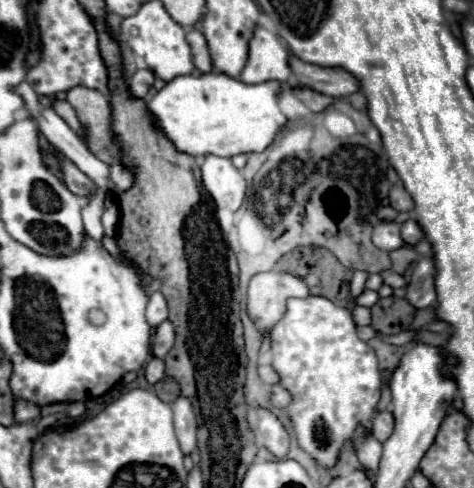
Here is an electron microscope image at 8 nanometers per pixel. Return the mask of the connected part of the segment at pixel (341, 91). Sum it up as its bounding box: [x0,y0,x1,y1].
[289,56,359,98]

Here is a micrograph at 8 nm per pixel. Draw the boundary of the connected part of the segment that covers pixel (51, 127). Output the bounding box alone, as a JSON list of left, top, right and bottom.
[13,82,109,184]

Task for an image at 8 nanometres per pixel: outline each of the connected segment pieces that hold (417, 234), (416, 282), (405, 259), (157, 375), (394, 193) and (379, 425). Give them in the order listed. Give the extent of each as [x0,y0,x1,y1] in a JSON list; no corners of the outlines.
[[401,218,423,244],[405,256,437,310],[389,248,417,274],[145,358,165,384],[389,186,413,212],[371,412,393,442]]

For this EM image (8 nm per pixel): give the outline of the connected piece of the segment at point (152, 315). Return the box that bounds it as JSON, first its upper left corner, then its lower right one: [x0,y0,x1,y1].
[145,292,169,328]

